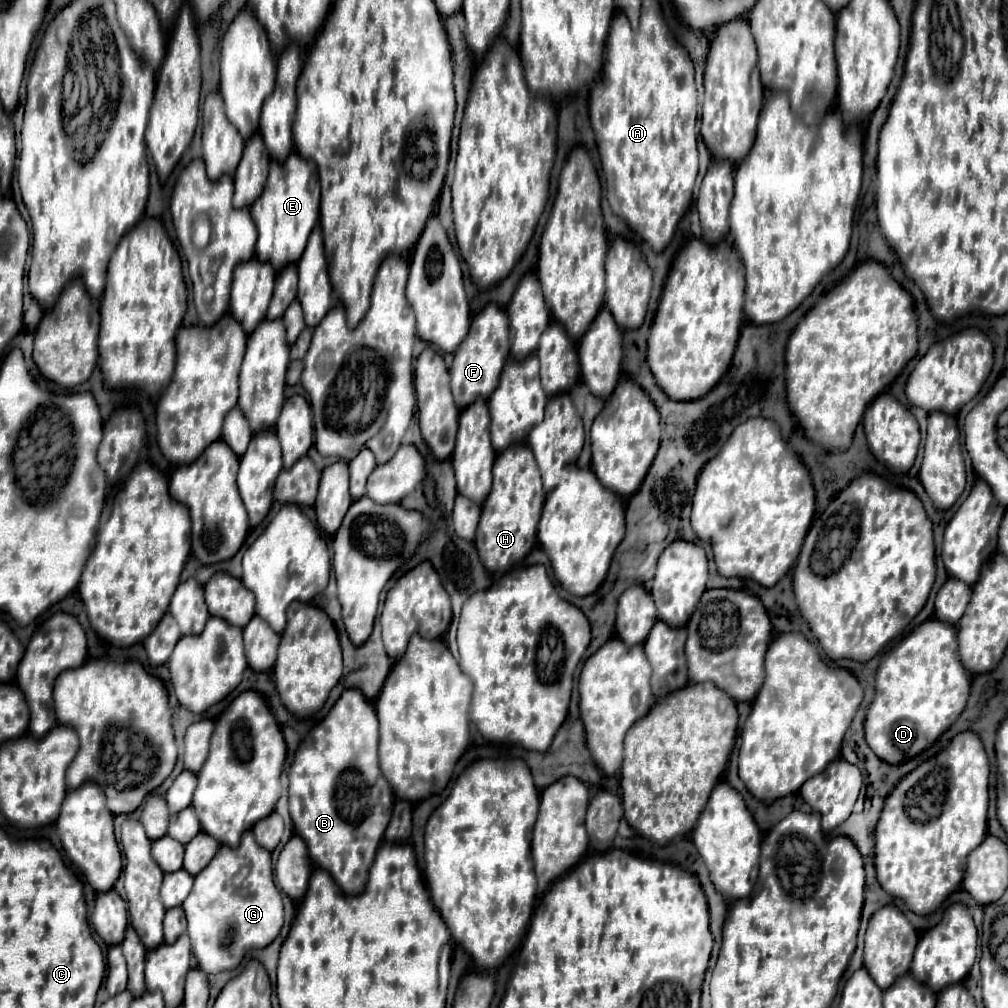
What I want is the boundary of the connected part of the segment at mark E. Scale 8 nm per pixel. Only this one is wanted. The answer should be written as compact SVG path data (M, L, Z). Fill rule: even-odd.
M291 151L283 163L271 163L263 195L259 195L259 199L251 205L251 217L257 227L257 259L269 261L277 271L281 271L287 263L295 263L305 249L309 233L319 223L319 173L315 163L299 159L299 153L295 151Z

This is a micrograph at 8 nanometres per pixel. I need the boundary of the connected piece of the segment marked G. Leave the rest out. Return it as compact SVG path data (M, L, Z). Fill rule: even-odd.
M245 831L235 849L221 845L215 859L195 875L195 885L183 901L183 909L199 969L205 973L235 969L245 951L267 947L283 927L283 901L273 883L271 851L255 843L253 831ZM243 869L247 875L241 875Z

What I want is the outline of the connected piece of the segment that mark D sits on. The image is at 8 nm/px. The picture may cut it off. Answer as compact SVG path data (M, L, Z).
M931 617L917 625L897 647L893 647L883 657L877 669L875 699L865 719L865 739L879 759L895 765L909 757L915 757L927 745L931 745L943 731L947 731L965 709L971 689L971 677L959 659L955 635L957 629L953 629L951 623L939 623L939 619Z

